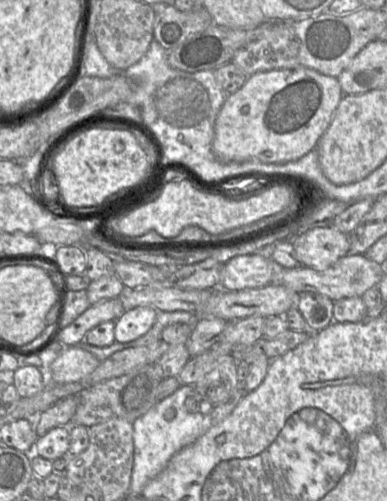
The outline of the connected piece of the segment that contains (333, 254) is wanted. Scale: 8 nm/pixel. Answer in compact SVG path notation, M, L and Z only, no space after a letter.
M316 226L292 240L300 265L322 271L350 252L348 234L333 226Z

